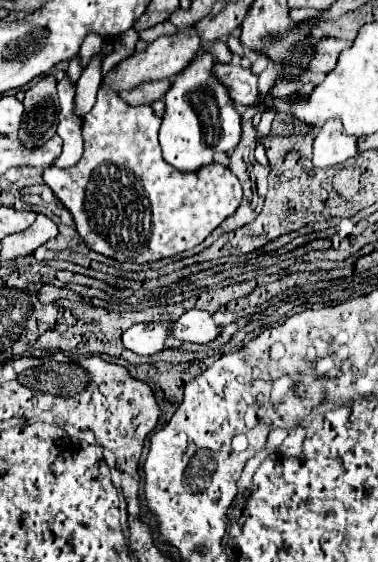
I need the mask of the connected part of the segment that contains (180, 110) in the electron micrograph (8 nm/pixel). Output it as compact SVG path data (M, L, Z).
M202 54L190 62L190 66L180 72L164 96L166 114L162 116L160 144L162 154L168 164L182 172L194 172L196 168L210 164L214 152L230 152L240 140L240 114L232 108L228 92L212 76L214 58Z

